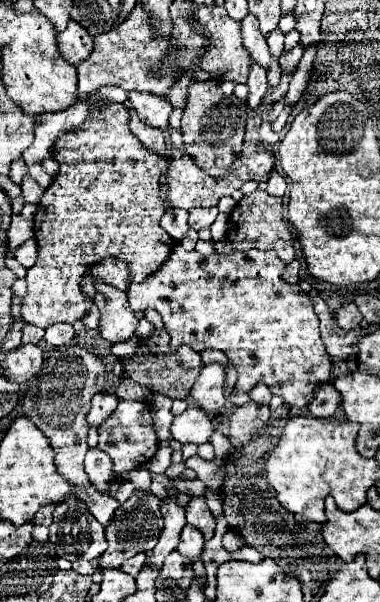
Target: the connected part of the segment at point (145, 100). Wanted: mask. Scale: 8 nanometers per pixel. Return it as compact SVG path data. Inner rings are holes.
M129 92L127 98L131 100L139 120L151 128L167 128L169 126L169 114L171 114L171 104L167 102L165 96L157 94L147 94L147 92Z

